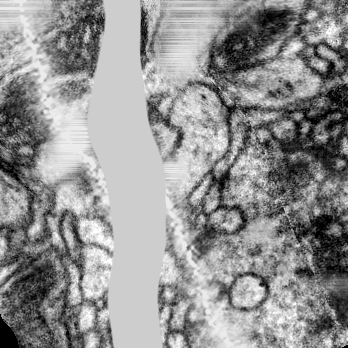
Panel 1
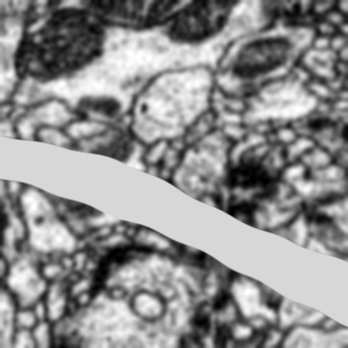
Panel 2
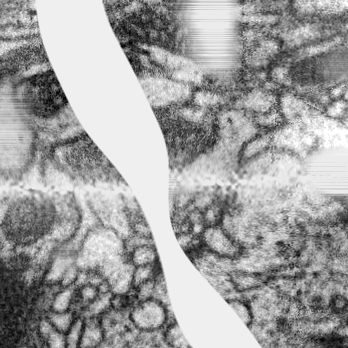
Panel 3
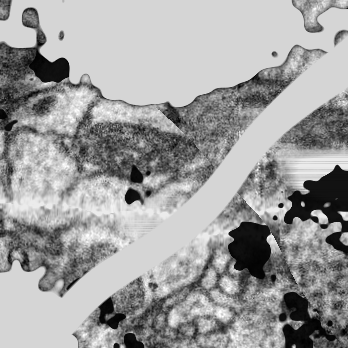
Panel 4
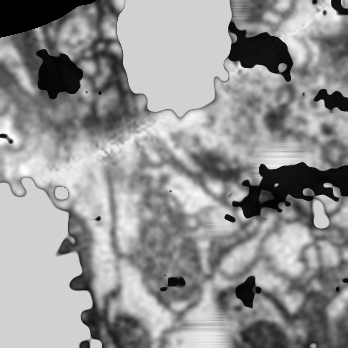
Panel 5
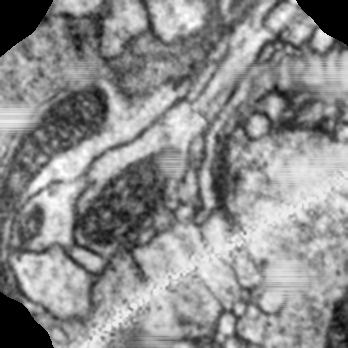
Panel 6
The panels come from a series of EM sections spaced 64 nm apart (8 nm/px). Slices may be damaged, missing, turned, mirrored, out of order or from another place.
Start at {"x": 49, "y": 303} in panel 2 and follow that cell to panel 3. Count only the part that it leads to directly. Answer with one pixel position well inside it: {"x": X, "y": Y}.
{"x": 92, "y": 335}

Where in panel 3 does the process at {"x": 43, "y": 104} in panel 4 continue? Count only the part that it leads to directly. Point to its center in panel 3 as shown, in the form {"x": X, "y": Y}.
{"x": 59, "y": 109}

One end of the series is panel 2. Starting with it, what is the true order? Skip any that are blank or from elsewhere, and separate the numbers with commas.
2, 1, 3, 5, 6, 4

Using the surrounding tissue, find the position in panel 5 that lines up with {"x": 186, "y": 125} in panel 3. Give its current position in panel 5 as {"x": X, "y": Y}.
{"x": 154, "y": 232}

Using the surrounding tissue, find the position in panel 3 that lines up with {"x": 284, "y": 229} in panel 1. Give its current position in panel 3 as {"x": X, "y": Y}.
{"x": 286, "y": 273}

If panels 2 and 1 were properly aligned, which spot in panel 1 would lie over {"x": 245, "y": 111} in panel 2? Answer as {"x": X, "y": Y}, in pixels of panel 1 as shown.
{"x": 264, "y": 104}

